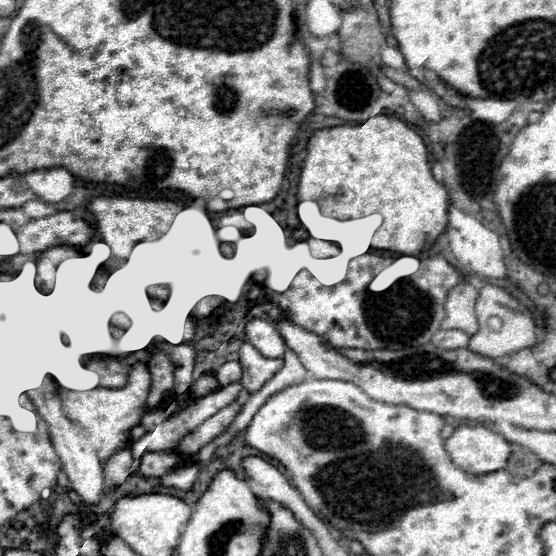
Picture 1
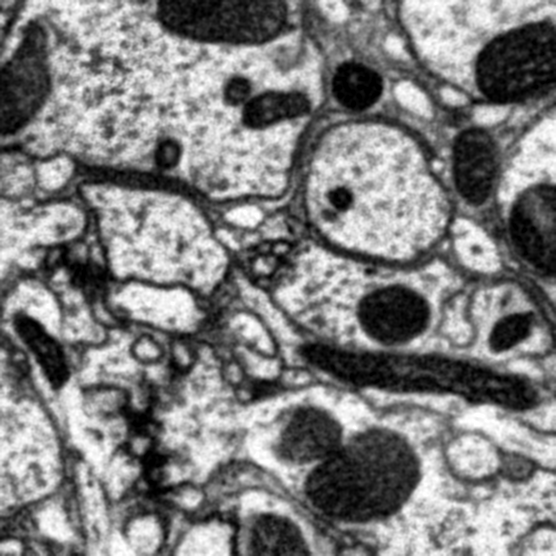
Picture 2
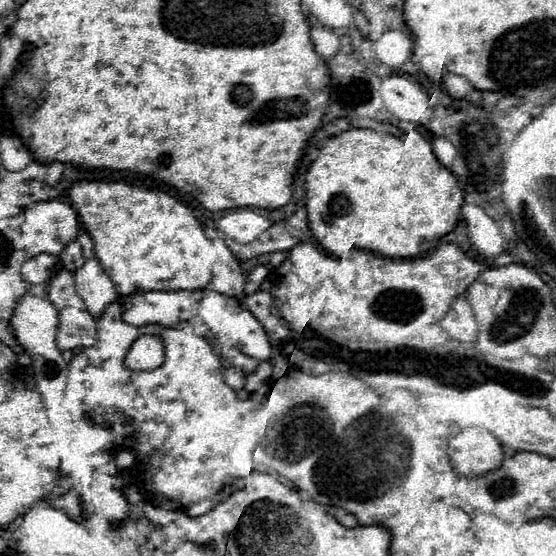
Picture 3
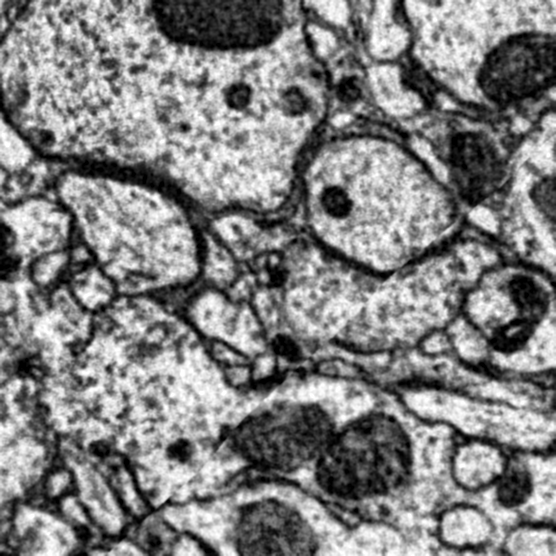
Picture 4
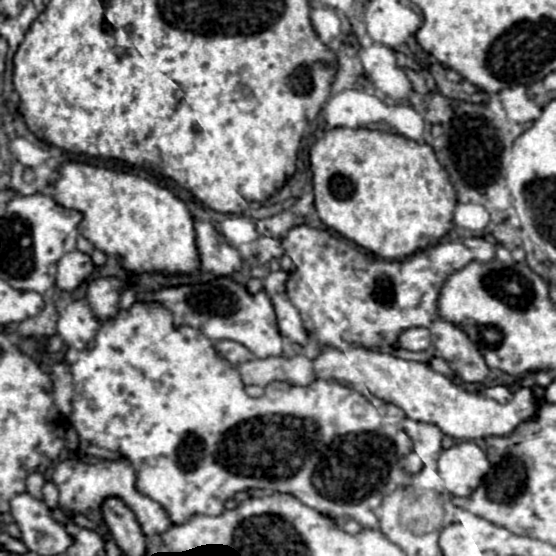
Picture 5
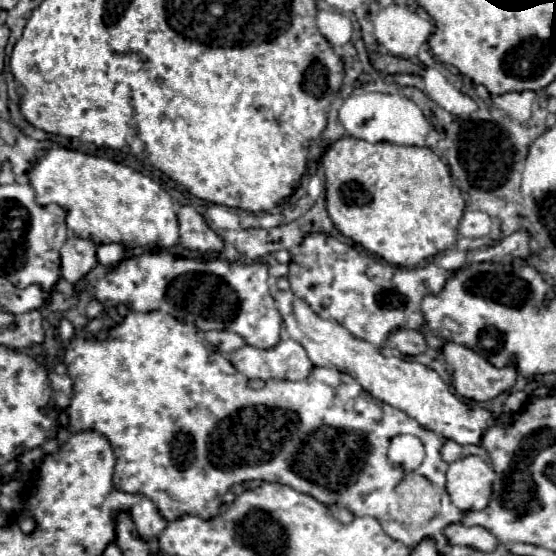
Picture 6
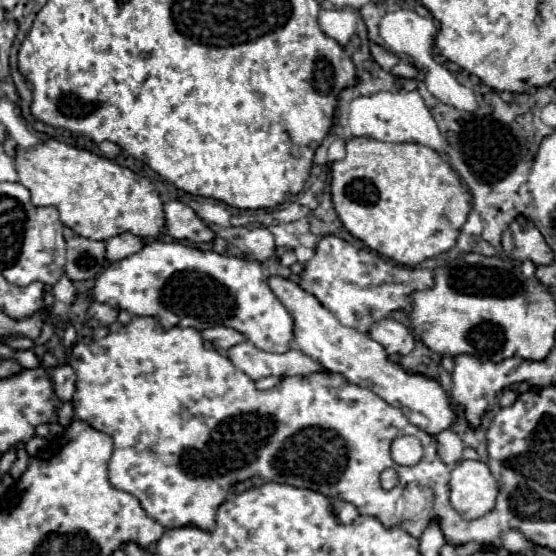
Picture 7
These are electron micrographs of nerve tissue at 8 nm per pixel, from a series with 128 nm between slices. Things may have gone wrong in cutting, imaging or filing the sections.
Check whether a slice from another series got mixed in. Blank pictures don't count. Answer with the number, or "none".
none

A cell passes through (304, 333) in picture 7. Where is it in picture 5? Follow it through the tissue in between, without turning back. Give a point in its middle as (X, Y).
(426, 396)

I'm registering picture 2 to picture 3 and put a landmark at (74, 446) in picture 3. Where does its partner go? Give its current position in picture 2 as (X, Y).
(77, 438)

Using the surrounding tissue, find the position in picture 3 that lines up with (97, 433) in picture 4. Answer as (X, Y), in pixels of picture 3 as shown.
(101, 434)

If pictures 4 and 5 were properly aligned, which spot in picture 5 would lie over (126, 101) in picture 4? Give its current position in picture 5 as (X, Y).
(139, 102)

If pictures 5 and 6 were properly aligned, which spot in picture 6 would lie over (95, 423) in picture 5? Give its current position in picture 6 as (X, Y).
(89, 415)

